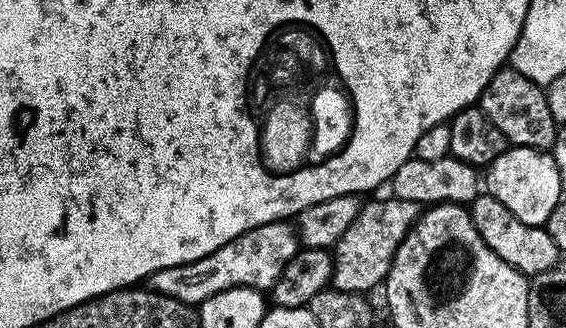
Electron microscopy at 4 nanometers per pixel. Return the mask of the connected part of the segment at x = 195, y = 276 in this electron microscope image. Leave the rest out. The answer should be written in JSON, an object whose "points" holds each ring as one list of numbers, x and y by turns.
{"points":[[287,221,262,224,222,244,222,248,210,252,210,256,202,260,154,272,150,286,157,294,165,294,168,298,189,304,202,303,210,296,235,286,248,286,251,290,268,292,278,280,282,268,286,268,286,264,296,255,297,249,297,231]]}

